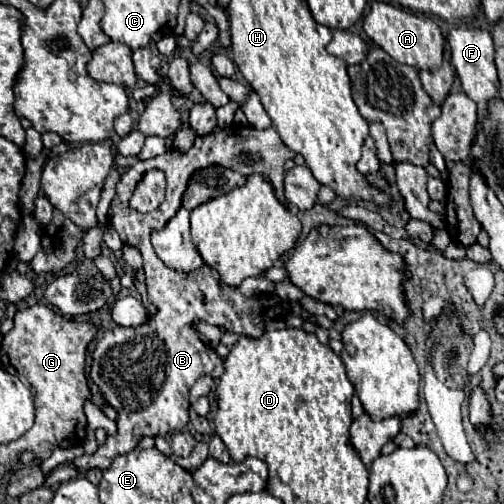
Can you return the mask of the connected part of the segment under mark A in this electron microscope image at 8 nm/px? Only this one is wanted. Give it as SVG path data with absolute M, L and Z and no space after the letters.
M375 1L375 3L371 3L369 13L365 15L363 29L365 29L367 37L377 47L381 47L385 53L389 53L395 61L411 65L417 71L435 69L443 61L445 39L441 35L441 29L437 27L437 23L427 15L411 13L411 11L405 11L401 7L393 7L389 3L377 3Z

